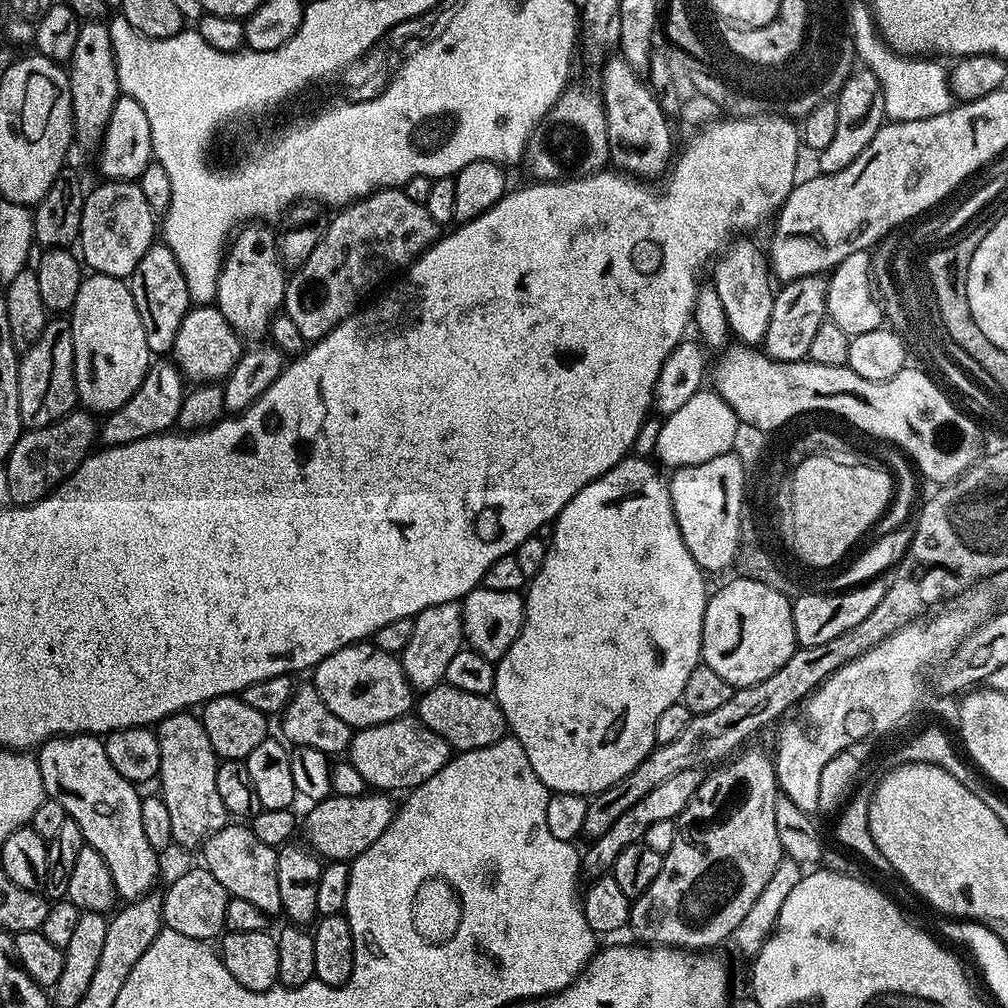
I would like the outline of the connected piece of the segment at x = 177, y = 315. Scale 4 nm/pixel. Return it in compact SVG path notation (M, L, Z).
M149 250L138 262L130 277L132 301L136 307L136 317L144 331L144 346L149 353L173 351L176 335L184 317L189 315L188 291L180 270L167 251Z

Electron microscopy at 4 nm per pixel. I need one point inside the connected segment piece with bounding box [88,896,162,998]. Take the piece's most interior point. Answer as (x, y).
(133, 930)

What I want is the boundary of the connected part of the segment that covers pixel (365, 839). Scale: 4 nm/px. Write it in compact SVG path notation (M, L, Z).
M388 794L330 795L321 799L308 816L308 836L328 862L348 862L364 852L392 823L394 803Z

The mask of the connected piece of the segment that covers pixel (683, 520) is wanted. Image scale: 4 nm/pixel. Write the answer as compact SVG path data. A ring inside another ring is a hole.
M725 454L707 460L704 464L680 466L669 482L668 488L672 491L672 508L676 511L676 524L680 527L680 536L684 539L687 555L692 557L698 550L698 546L706 546L706 540L710 536L710 520L722 522L722 504L726 504L722 498L722 481L728 478L728 482L738 482L738 492L746 492L746 474L744 464L736 457L736 454Z

